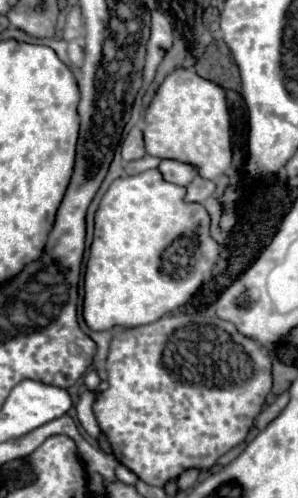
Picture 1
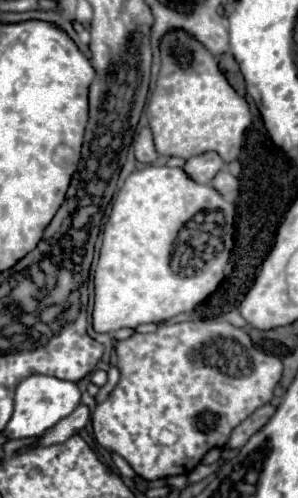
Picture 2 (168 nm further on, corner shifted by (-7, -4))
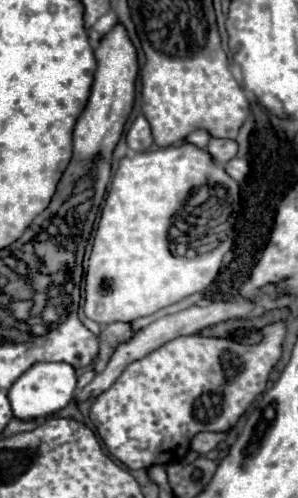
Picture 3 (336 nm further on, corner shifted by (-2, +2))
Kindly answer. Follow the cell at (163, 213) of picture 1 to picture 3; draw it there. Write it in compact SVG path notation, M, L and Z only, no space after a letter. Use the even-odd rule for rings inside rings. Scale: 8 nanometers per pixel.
M190 142L140 152L132 158L124 156L112 180L94 236L86 272L84 314L98 324L112 324L118 320L132 322L140 316L150 316L170 304L176 304L194 292L206 290L222 266L222 256L234 242L234 216L240 210L238 192L238 182L232 180L218 162L214 162L208 150Z

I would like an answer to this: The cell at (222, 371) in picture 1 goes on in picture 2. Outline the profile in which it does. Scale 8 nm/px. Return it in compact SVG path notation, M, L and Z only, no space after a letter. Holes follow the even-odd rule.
M195 320L195 322L179 322L179 324L165 324L165 326L159 326L155 332L151 334L133 334L129 336L127 340L117 340L115 342L115 354L117 354L117 368L121 372L121 380L119 384L115 386L115 390L111 392L111 396L97 404L97 408L93 410L91 414L91 420L93 420L93 432L95 432L95 438L97 442L109 450L109 452L117 452L121 454L129 466L145 480L153 482L153 480L161 480L161 478L169 478L169 476L177 476L177 474L189 474L199 462L201 458L211 450L211 448L227 448L227 442L231 438L231 432L235 430L235 426L239 426L245 418L249 418L259 406L265 406L271 402L273 398L273 390L275 386L279 384L281 380L281 360L271 356L271 354L265 354L263 350L255 348L251 338L249 338L249 332L247 332L249 326L243 326L243 328L237 328L229 322L221 322L221 320Z

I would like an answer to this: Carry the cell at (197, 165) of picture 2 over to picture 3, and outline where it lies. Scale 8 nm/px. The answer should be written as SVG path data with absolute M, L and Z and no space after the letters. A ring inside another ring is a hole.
M212 138L208 144L208 152L218 160L218 164L226 164L238 154L238 144L236 140L226 140L226 138Z

